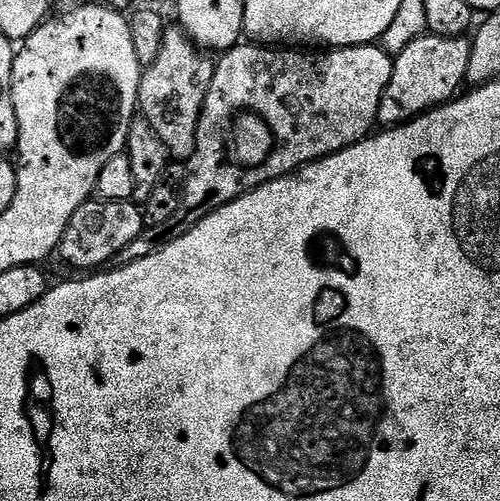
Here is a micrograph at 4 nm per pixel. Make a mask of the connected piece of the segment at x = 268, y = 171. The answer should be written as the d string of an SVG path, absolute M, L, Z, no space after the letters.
M245 46L233 47L216 60L211 89L207 93L207 101L201 107L195 153L187 161L189 180L185 183L185 195L183 191L175 213L171 213L163 225L155 225L135 237L127 249L118 253L118 264L134 263L159 253L167 245L179 241L179 237L186 235L191 228L199 225L199 221L223 205L233 202L248 191L254 191L256 187L306 167L309 163L326 159L329 155L363 142L378 126L377 114L383 93L391 81L394 60L394 56L386 53L381 46L321 49L318 50L321 51L318 55L312 55L309 52L312 50L309 49Z

